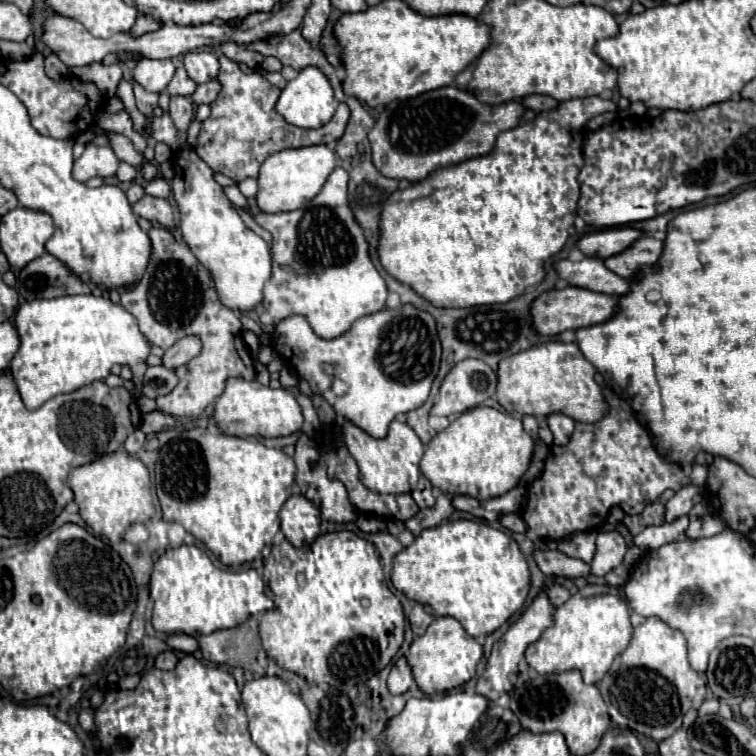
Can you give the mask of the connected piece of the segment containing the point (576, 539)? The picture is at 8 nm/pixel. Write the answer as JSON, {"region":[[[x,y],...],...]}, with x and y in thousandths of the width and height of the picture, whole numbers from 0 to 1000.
{"region":[[[759,705],[749,713],[751,724],[738,724],[743,731],[749,731],[751,737],[765,737],[775,745],[783,742],[786,729],[788,729],[788,705]]]}

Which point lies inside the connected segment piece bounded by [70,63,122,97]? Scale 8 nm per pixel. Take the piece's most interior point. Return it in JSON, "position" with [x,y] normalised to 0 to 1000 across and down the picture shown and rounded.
{"position":[140,103]}

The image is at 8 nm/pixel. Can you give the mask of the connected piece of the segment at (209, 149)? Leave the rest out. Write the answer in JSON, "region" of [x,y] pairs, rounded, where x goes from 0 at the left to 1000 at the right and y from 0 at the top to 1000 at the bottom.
{"region":[[[291,73],[291,97],[288,107],[294,110],[294,120],[286,134],[278,136],[280,149],[272,160],[267,160],[267,171],[262,176],[262,194],[259,202],[286,226],[310,239],[320,239],[325,234],[341,234],[344,218],[365,200],[384,197],[384,194],[407,194],[407,192],[442,192],[458,165],[463,147],[455,136],[447,139],[442,155],[421,168],[421,171],[397,171],[384,165],[368,147],[365,134],[370,128],[370,118],[354,110],[347,99],[325,99],[317,89]]]}

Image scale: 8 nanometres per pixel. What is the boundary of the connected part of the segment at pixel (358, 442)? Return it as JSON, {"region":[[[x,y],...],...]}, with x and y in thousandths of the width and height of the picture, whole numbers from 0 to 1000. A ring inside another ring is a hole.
{"region":[[[452,557],[452,578],[463,597],[463,602],[471,607],[476,620],[476,636],[503,655],[513,652],[542,652],[550,647],[553,631],[556,631],[556,607],[561,602],[561,589],[556,578],[548,573],[548,567],[540,560],[519,557],[513,575],[508,581],[495,581],[476,565],[471,565],[463,557]]]}

